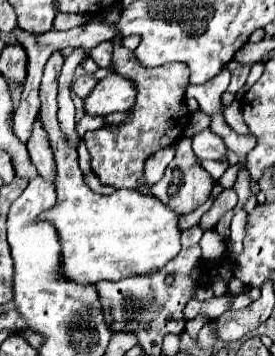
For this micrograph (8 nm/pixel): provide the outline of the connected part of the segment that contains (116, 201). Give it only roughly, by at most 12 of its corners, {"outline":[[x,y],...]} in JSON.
{"outline":[[56,51],[40,121],[56,161],[62,275],[90,285],[164,267],[178,217],[152,195],[98,195],[58,123]]}

